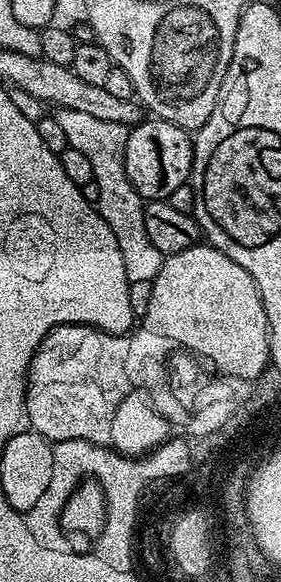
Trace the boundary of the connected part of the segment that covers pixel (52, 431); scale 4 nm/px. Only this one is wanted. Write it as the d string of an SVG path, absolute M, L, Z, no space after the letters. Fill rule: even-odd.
M82 324L54 327L39 344L38 351L34 354L34 359L30 362L30 371L26 374L26 413L24 418L28 423L29 429L42 435L50 444L63 442L64 440L90 441L92 438L106 438L106 434L110 434L110 411L115 411L121 402L127 399L128 395L128 385L124 376L124 360L127 356L127 349L128 342L125 337L108 334L105 330L87 328Z

